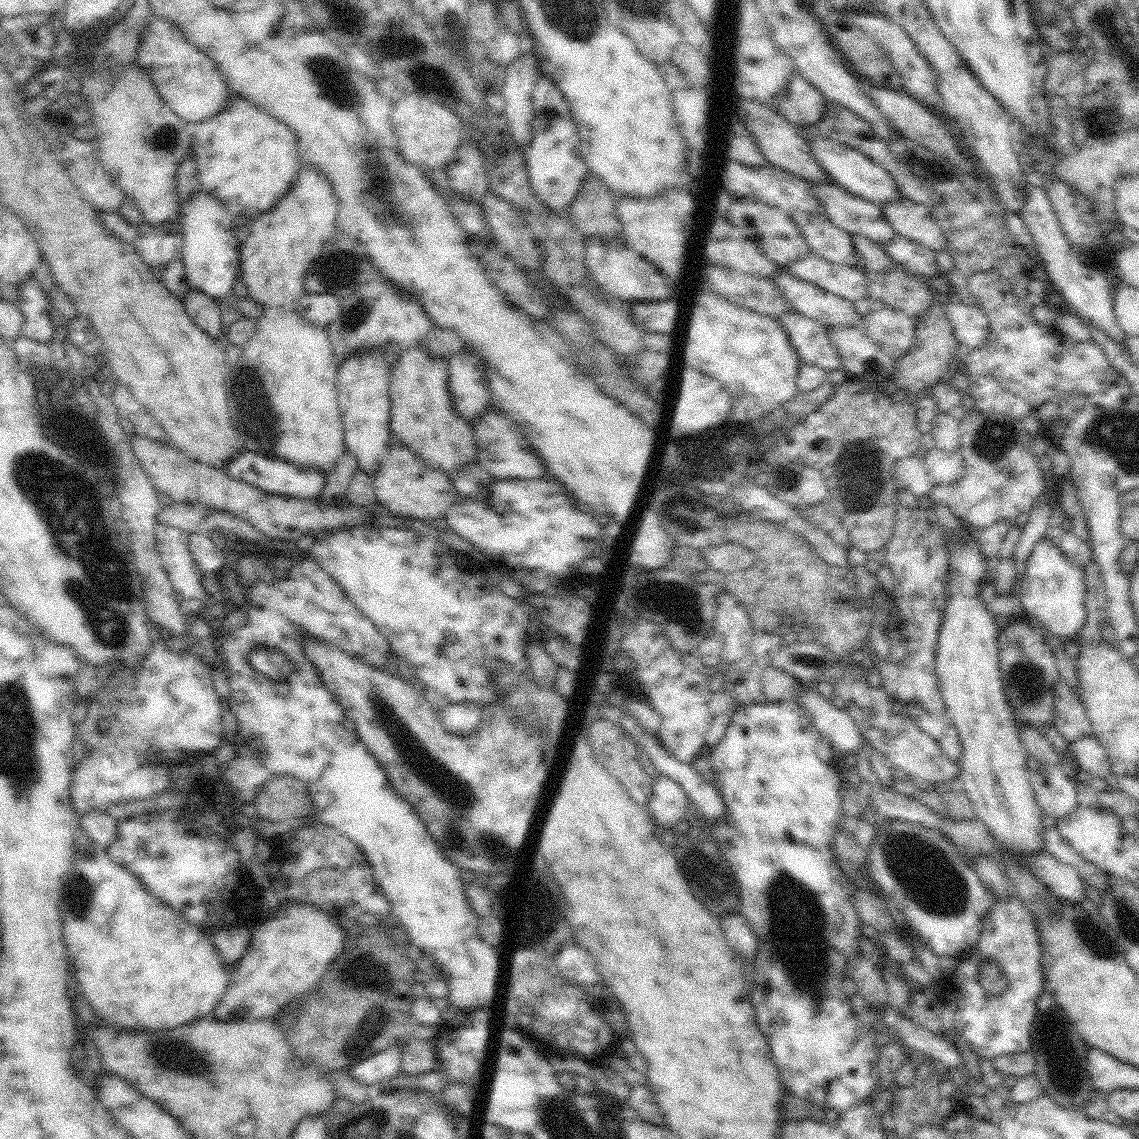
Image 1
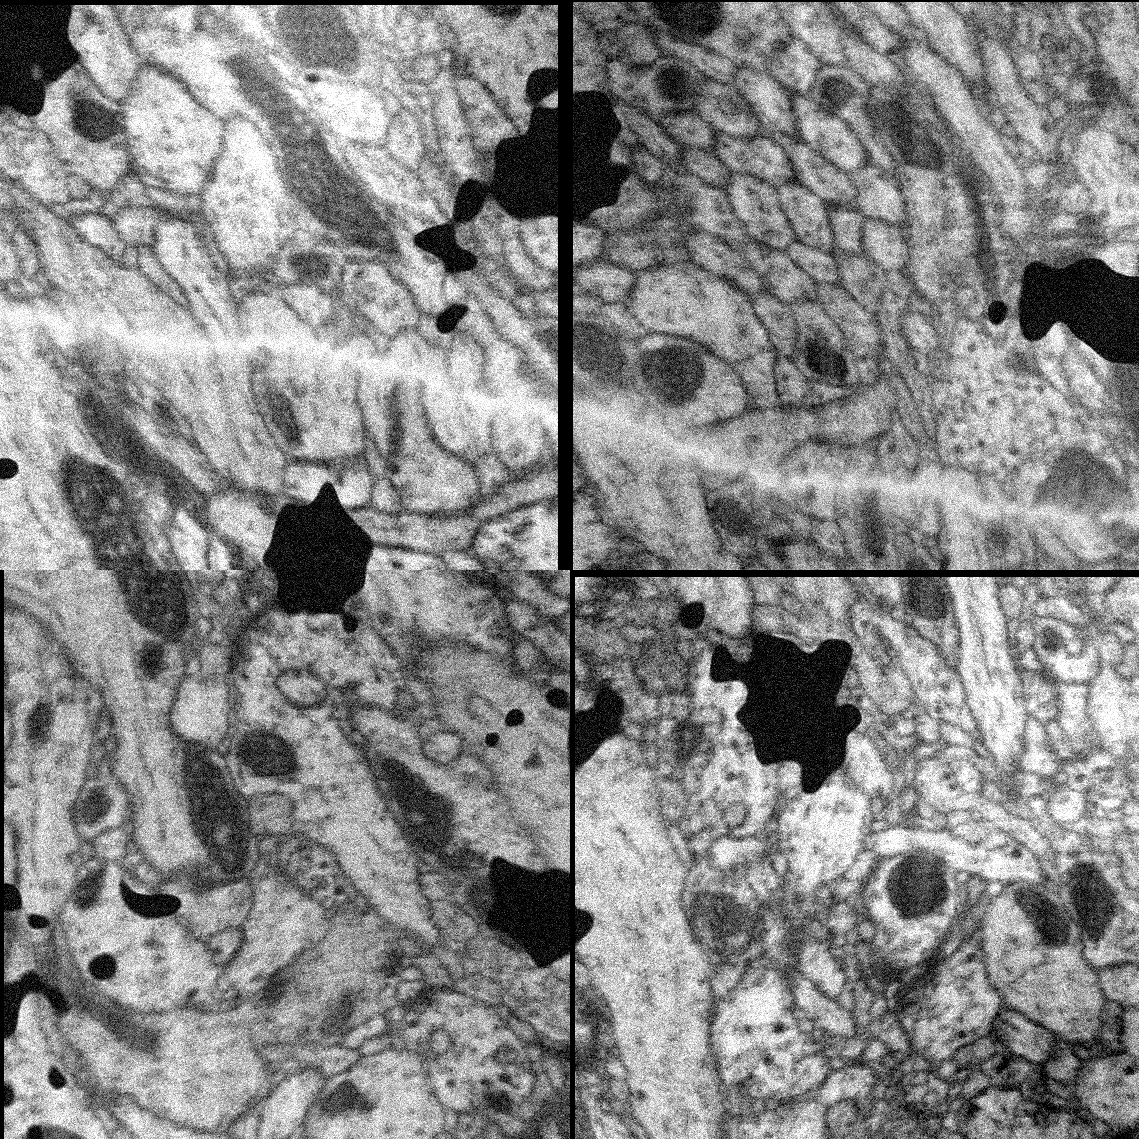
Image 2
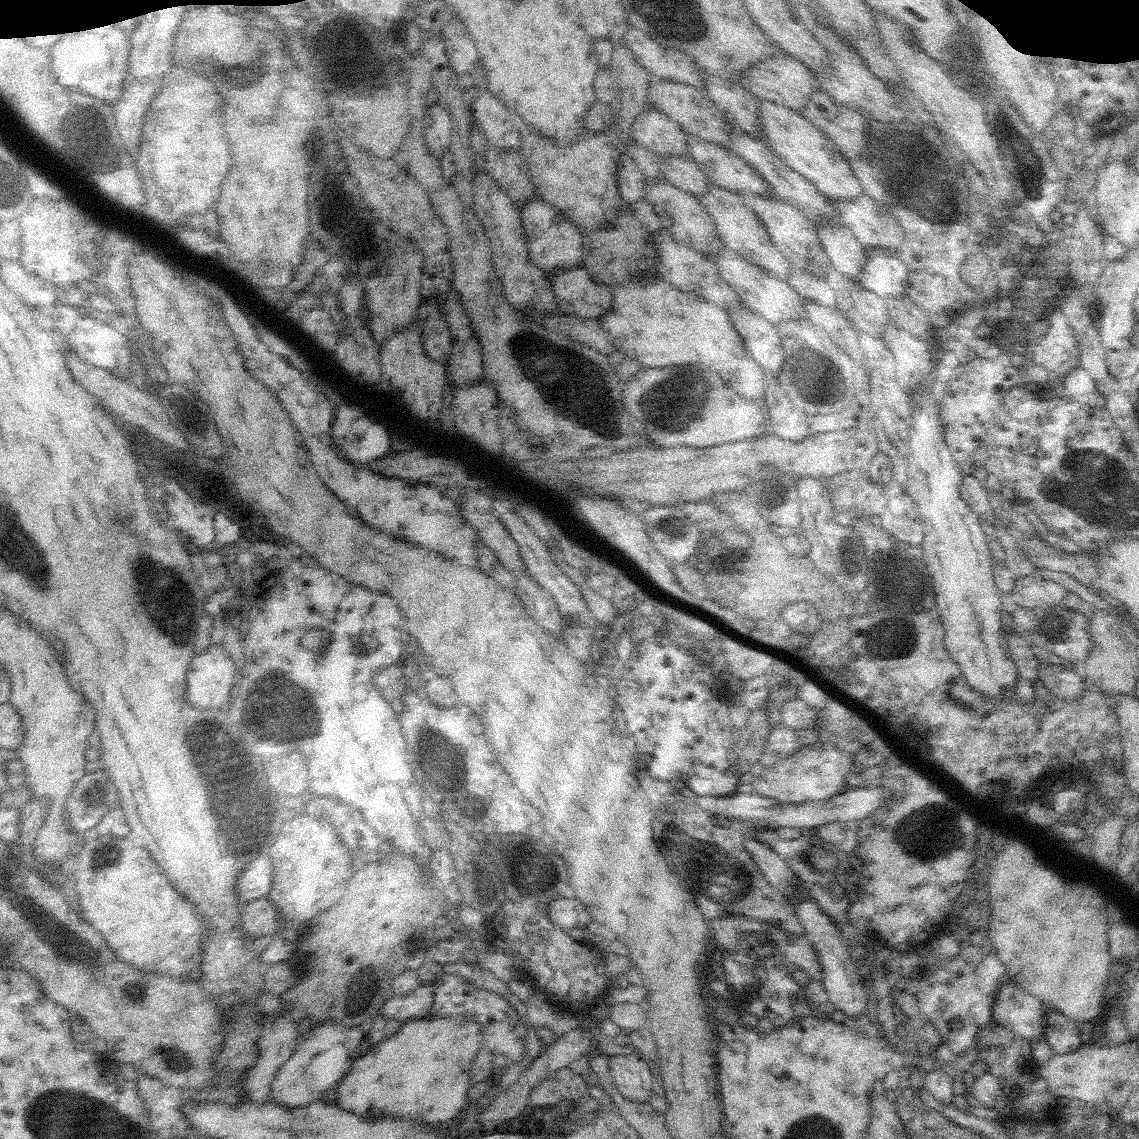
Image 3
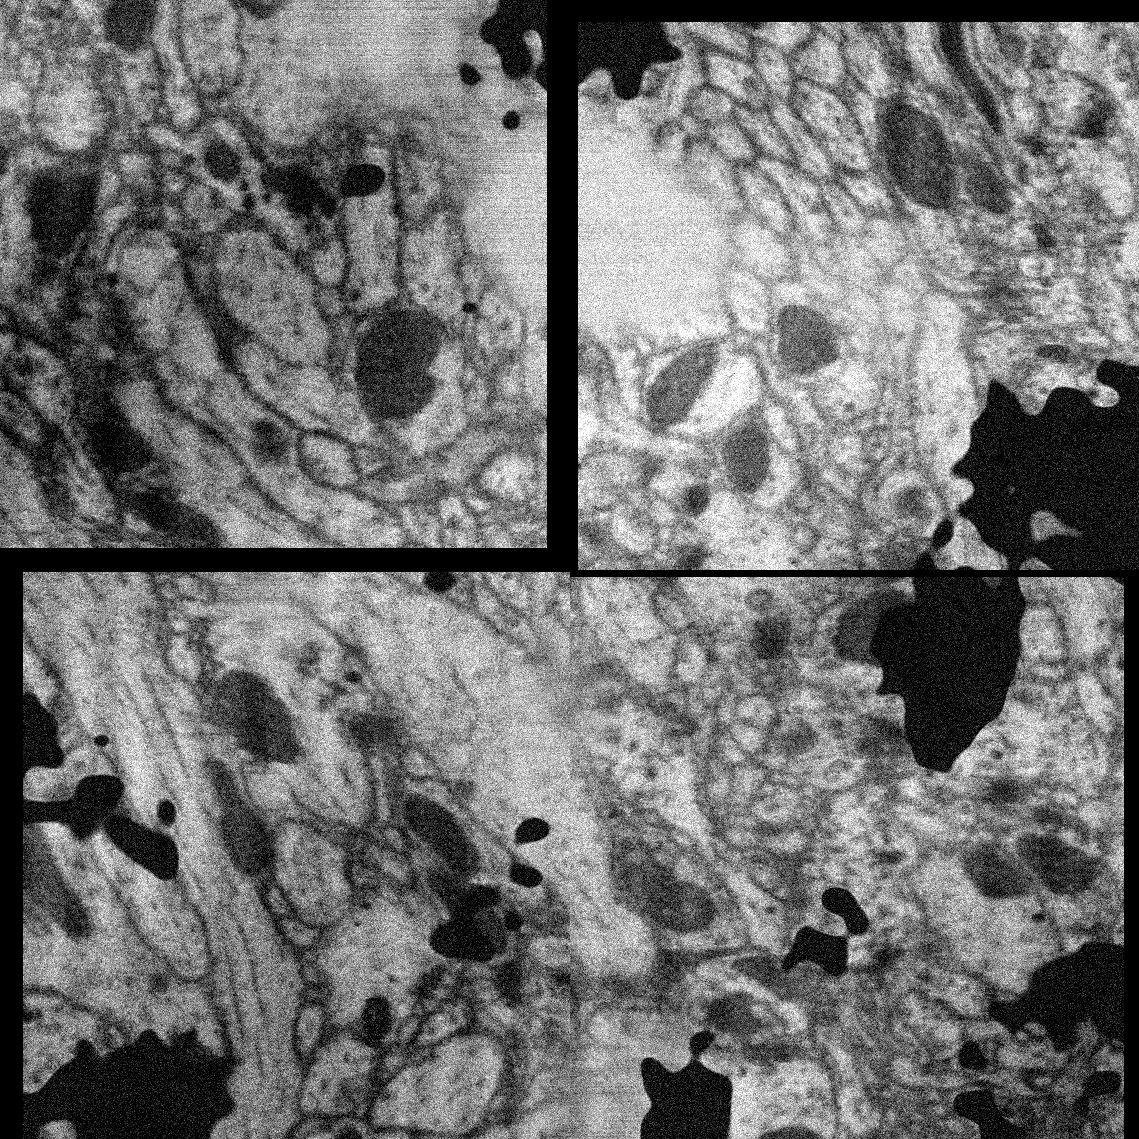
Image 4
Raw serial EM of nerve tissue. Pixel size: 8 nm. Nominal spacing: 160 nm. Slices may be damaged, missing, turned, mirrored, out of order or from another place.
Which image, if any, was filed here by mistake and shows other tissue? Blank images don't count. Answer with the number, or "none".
none

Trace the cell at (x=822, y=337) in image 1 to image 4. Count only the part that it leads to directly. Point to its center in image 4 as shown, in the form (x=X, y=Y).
(x=746, y=295)

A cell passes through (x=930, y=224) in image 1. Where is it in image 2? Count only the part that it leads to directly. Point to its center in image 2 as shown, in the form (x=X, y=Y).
(x=876, y=195)

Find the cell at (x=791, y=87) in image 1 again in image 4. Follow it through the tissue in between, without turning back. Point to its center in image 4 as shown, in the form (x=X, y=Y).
(x=823, y=61)

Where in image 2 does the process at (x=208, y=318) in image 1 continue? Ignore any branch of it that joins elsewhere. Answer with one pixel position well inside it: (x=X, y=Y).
(x=151, y=268)

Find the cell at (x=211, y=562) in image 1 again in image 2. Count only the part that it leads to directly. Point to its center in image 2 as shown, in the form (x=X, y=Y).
(x=219, y=558)

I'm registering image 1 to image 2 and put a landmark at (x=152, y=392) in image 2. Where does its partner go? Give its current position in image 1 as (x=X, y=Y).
(x=133, y=404)

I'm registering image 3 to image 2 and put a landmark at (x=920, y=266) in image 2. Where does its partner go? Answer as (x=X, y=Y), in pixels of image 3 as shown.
(x=937, y=309)

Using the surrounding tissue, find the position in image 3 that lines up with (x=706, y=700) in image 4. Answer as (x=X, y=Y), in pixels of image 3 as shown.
(x=752, y=678)

